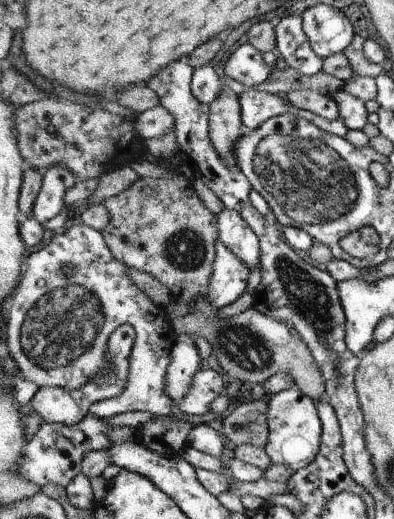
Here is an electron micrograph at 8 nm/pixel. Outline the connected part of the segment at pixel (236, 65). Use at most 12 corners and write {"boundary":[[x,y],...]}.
{"boundary":[[250,43],[236,47],[224,74],[246,88],[266,82],[272,68]]}

